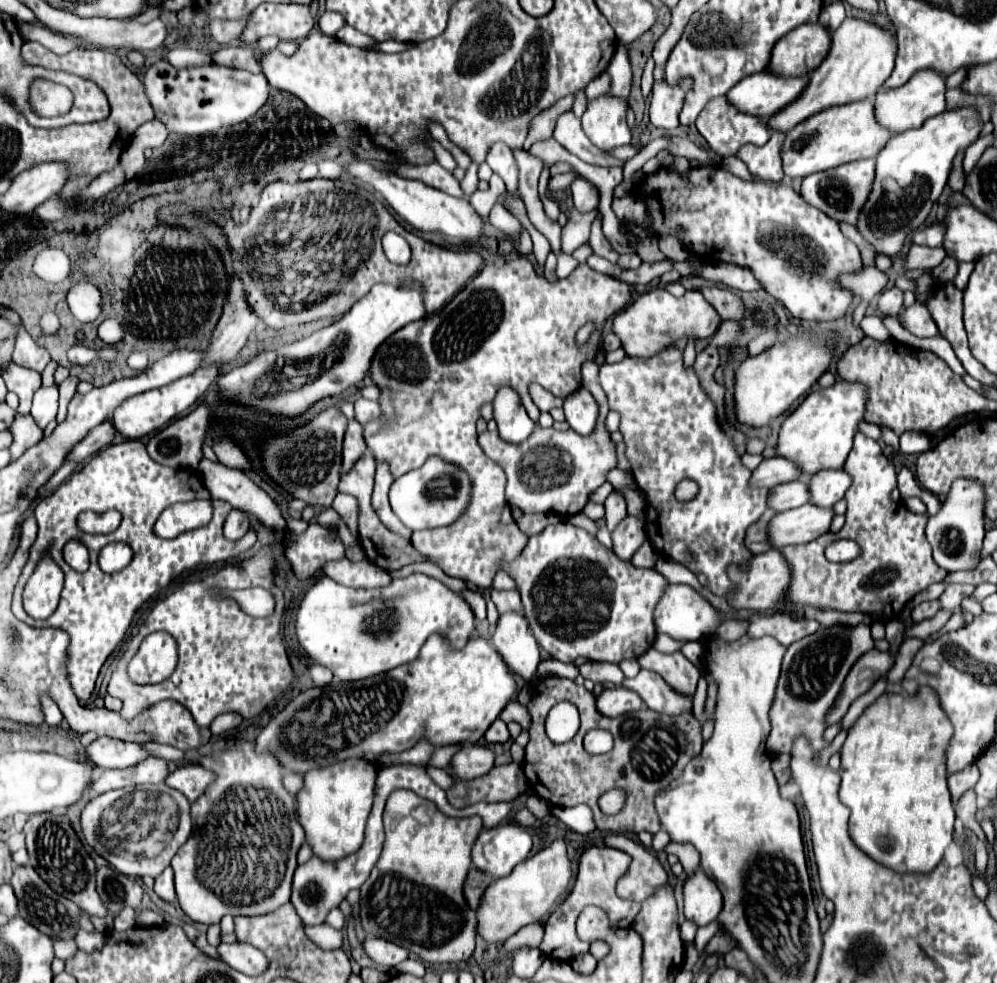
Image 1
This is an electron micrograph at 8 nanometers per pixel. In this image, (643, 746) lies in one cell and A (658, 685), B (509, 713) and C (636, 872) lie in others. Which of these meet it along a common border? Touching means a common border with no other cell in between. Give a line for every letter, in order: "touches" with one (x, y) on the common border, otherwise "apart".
A: touches (665, 713)
B: touches (530, 717)
C: touches (619, 832)

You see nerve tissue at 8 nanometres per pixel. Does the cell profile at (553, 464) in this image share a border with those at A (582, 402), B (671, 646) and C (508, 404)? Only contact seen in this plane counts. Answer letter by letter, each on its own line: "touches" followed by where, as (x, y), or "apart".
A: touches (597, 413)
B: apart
C: touches (515, 443)

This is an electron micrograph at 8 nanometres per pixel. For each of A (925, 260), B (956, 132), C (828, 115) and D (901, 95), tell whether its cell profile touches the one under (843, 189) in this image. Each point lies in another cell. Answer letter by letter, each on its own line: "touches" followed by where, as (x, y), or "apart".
A: apart
B: touches (870, 194)
C: touches (837, 165)
D: apart

